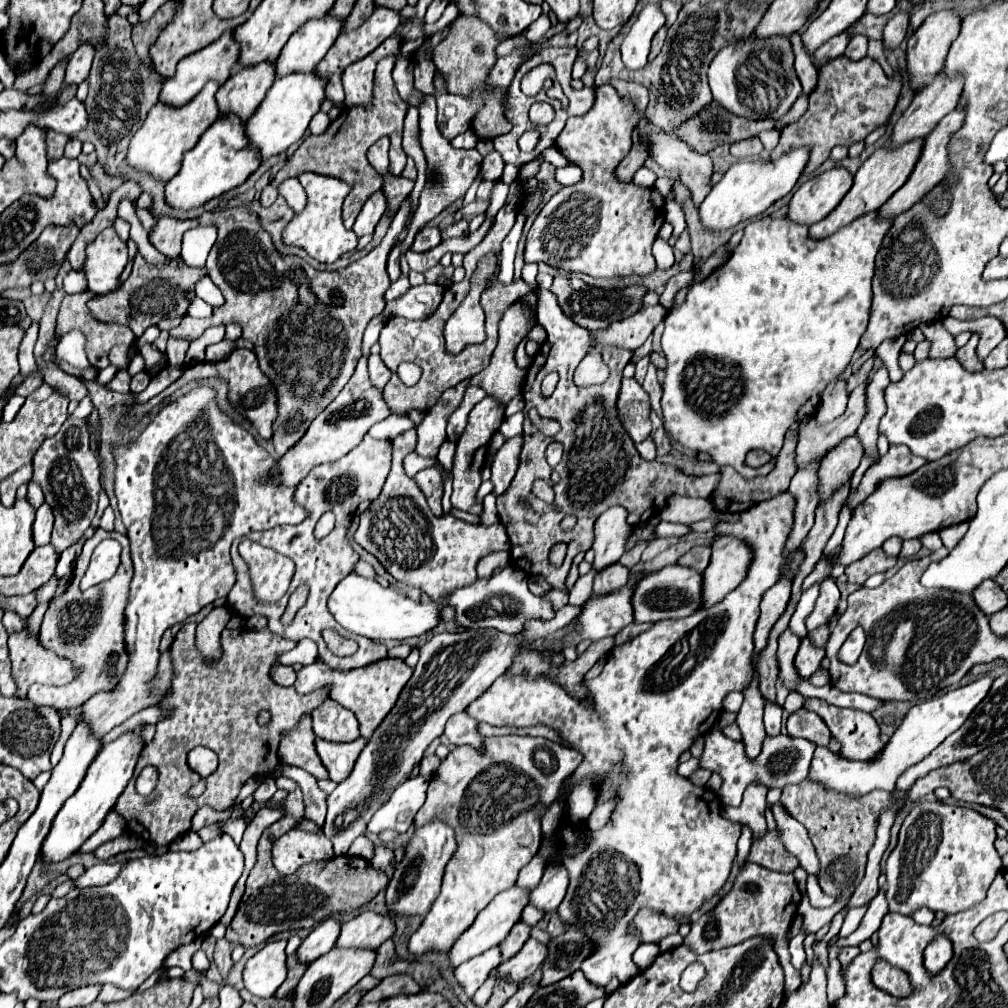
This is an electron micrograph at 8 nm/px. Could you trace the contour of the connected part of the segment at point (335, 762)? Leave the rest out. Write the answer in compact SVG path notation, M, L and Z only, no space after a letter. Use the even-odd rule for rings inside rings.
M316 738L316 752L328 770L330 780L340 782L348 772L352 772L352 764L356 762L356 756L360 754L360 748L364 748L366 740L356 738L352 742L328 742L322 738Z

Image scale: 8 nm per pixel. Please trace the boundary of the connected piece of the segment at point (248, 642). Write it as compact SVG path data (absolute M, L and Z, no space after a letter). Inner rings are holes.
M184 623L170 646L174 660L172 694L162 704L172 704L174 712L168 720L156 724L156 736L144 746L144 756L140 756L136 766L136 778L146 766L160 770L156 794L148 798L140 796L134 788L136 778L132 778L132 784L128 784L118 804L112 808L128 822L128 832L148 838L158 846L168 846L178 836L186 834L198 808L210 806L218 812L232 808L244 782L252 776L268 774L278 762L276 748L280 744L280 732L284 728L294 728L302 714L310 714L320 700L328 698L324 688L308 696L300 696L292 686L284 688L272 680L266 666L272 666L274 656L278 652L292 650L296 642L274 634L270 628L222 630L222 656L216 664L206 664L204 656L198 652L194 630L196 624ZM262 710L268 710L272 716L268 726L258 726L256 718ZM196 746L214 750L220 756L220 764L218 770L206 778L206 792L200 798L188 798L188 788L200 782L200 776L188 766L188 752Z

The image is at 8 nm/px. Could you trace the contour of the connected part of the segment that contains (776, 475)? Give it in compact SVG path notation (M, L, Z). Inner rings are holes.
M794 422L792 428L786 432L786 440L784 440L784 446L780 450L780 456L776 458L776 466L764 478L742 478L734 468L720 466L720 476L722 478L720 478L720 484L716 486L714 494L710 496L710 504L718 512L724 512L724 514L742 514L744 510L752 508L754 504L758 504L762 500L768 500L772 496L778 496L780 492L788 490L788 484L790 484L792 476L798 470L798 464L796 464L796 442L798 442L798 422Z

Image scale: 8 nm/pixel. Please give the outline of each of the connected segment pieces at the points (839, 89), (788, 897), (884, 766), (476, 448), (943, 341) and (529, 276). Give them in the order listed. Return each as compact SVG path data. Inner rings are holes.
M840 56L836 60L830 60L818 74L818 84L810 94L806 114L800 120L782 128L780 144L770 152L770 158L780 158L780 154L792 148L812 146L810 162L804 168L804 174L812 174L824 160L828 160L834 146L852 146L854 142L864 140L880 124L884 124L896 106L900 90L902 76L896 74L888 78L882 72L880 64L872 58L862 58L854 62ZM820 76L828 76L826 82L820 84Z
M744 864L730 888L728 894L706 914L700 916L698 922L692 924L690 934L684 938L686 944L690 944L696 954L704 954L716 948L738 944L740 940L748 940L752 936L770 936L774 940L776 954L780 958L780 964L786 972L786 994L794 992L802 984L800 970L796 970L790 962L788 942L786 942L786 930L796 916L796 908L800 904L800 892L796 886L794 876L772 872L766 868L760 868L758 864Z
M988 676L988 678L980 678L972 684L966 684L962 688L940 690L933 698L912 706L910 712L906 714L906 718L902 720L902 724L898 726L898 730L894 732L894 736L890 738L890 742L886 744L886 748L880 752L880 756L874 762L864 764L864 762L856 762L856 760L846 760L840 754L834 754L828 748L818 746L814 750L814 758L810 764L810 780L820 782L826 788L832 788L836 792L854 794L854 796L868 794L874 788L892 792L896 778L900 776L900 772L904 772L904 768L910 768L912 764L924 760L946 736L956 732L966 722L970 712L988 694L992 682L994 682L994 678Z
M486 396L482 402L478 402L472 412L470 412L470 420L468 420L468 428L464 430L464 436L456 442L456 456L454 456L454 492L452 492L452 506L456 510L468 512L468 514L482 514L482 502L476 500L476 492L482 484L480 478L480 470L484 466L486 460L486 452L488 452L488 442L493 434L499 430L504 417L504 410L497 402L494 396Z
M940 320L924 324L924 336L931 343L930 358L946 358L954 356L958 350L954 337L946 330Z
M526 264L526 266L524 266L524 270L522 270L522 278L534 286L532 293L535 295L538 294L539 290L536 282L536 274L538 274L538 264Z

